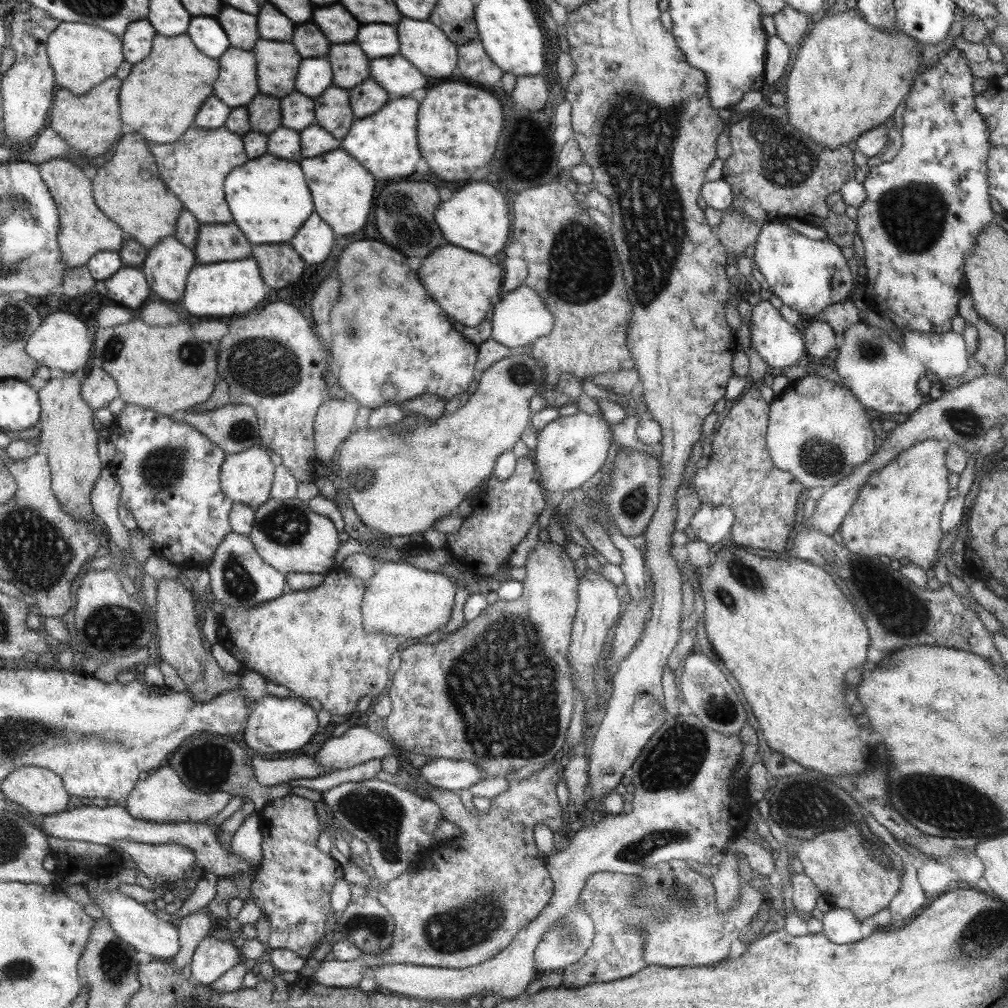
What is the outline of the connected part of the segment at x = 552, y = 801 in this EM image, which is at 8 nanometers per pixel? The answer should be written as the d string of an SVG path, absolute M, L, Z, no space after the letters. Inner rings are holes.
M554 762L553 764L547 764L545 768L542 768L539 772L533 772L531 775L527 777L523 777L521 780L512 779L512 775L505 775L508 780L507 788L501 793L495 796L495 798L490 799L490 807L487 813L483 813L479 810L475 809L475 813L470 813L465 809L465 806L461 803L460 797L458 793L449 791L449 790L440 790L440 788L434 788L430 784L427 784L419 777L409 777L404 770L400 771L400 774L396 777L394 776L393 783L405 783L412 784L415 787L417 786L427 786L431 793L431 800L438 804L438 807L442 810L442 818L443 820L447 820L451 822L455 826L458 826L461 830L461 833L457 836L451 836L450 838L444 838L443 840L438 840L438 842L434 846L430 846L428 850L424 850L422 854L420 854L420 858L413 863L413 872L406 874L405 872L398 874L395 878L384 882L379 888L379 890L375 890L373 894L376 899L379 901L381 906L385 907L385 910L389 912L390 916L394 920L394 930L393 930L393 941L391 942L391 946L387 948L387 950L380 951L378 950L375 957L379 961L379 964L373 964L370 966L361 960L353 960L351 962L347 961L346 963L331 960L331 962L323 961L321 963L317 963L315 966L315 970L309 978L316 981L317 984L325 985L326 987L334 987L334 988L351 988L357 987L360 983L360 980L369 974L369 969L372 967L379 967L381 965L387 964L407 964L407 965L418 965L419 967L433 967L433 968L453 968L453 969L461 969L467 967L473 967L477 964L484 963L488 959L492 959L499 952L503 951L512 940L516 937L516 934L521 931L521 928L524 928L526 924L532 922L533 919L543 910L545 906L547 906L549 899L552 898L552 879L548 875L548 869L543 868L543 860L535 860L535 844L533 844L533 836L531 836L531 830L533 830L533 825L537 822L541 822L541 824L545 824L551 832L561 831L563 827L563 823L561 823L561 807L557 803L557 796L555 795L555 784L557 781L562 778L563 768L559 762Z

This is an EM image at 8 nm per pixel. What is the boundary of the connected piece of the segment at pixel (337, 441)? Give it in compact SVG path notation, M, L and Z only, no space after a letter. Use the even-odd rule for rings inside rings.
M351 396L344 399L329 399L318 409L314 431L316 432L316 456L324 465L336 458L337 449L344 439L353 431L355 415L360 404Z

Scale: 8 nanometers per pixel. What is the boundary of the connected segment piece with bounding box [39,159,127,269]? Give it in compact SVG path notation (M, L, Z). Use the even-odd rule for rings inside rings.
M55 159L39 164L43 182L57 200L60 212L61 259L66 268L81 268L99 252L120 252L125 244L125 232L100 209L94 196L94 181L85 176L83 168L68 159Z

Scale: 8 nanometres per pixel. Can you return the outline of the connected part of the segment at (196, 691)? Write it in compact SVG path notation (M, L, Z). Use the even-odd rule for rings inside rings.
M160 578L156 583L152 617L157 627L158 655L161 660L175 669L186 686L185 692L193 700L211 700L222 692L236 691L240 685L238 673L225 672L201 646L201 634L193 610L193 596L185 590L185 586L173 582L173 579Z

